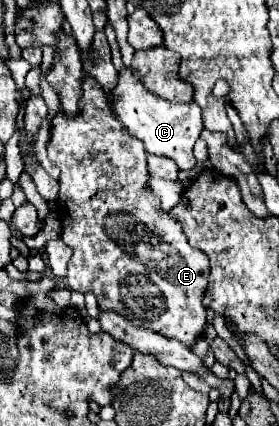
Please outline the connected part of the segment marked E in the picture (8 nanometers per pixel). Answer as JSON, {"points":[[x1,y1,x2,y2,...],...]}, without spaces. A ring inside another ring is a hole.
{"points":[[93,76,83,78,83,112,75,120,59,114,53,118,51,140,47,146,49,160,59,166,59,218,63,222,61,240,73,248,67,282,71,290,93,292,101,310,119,312,133,324,151,328,163,336,191,344,201,338,207,322,203,292,207,290,209,260,197,248,187,244,183,230,167,212,161,210,159,198,147,186,147,152,143,142,123,128,107,104,107,96]]}

